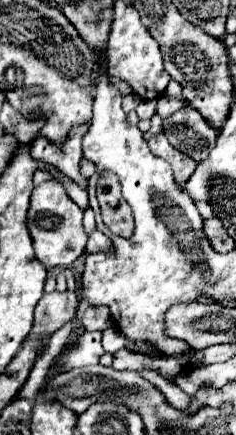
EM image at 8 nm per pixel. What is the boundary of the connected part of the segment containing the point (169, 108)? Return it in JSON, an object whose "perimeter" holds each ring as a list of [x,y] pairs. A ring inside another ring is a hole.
{"perimeter":[[[159,97],[159,103],[157,103],[157,115],[167,119],[171,117],[175,111],[179,111],[183,107],[183,101],[179,99],[173,99],[173,97]]]}

